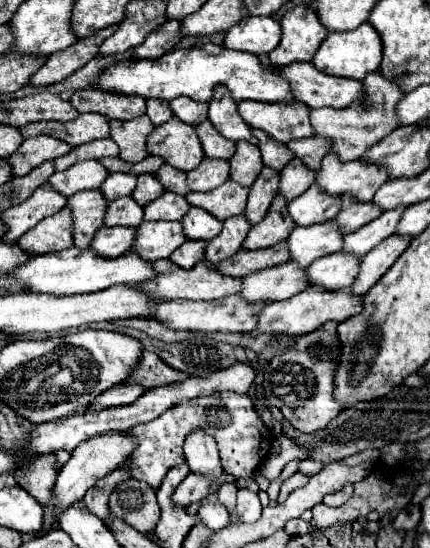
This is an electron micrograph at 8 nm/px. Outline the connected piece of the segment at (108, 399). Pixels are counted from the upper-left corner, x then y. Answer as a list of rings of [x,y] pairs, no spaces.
[[[139,383],[115,385],[115,387],[107,389],[105,393],[101,393],[99,399],[95,399],[91,403],[91,407],[117,407],[117,405],[135,403],[135,399],[139,399],[143,395],[143,391],[145,391],[145,387]]]

